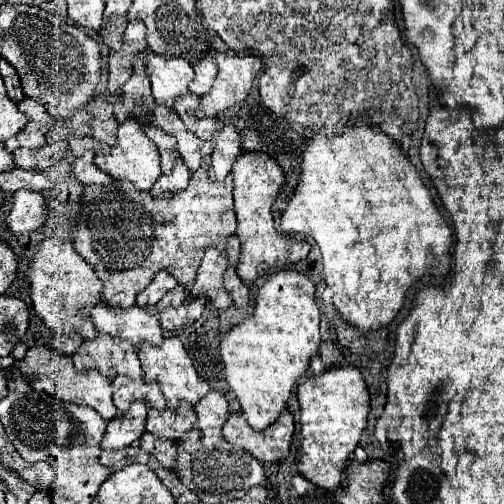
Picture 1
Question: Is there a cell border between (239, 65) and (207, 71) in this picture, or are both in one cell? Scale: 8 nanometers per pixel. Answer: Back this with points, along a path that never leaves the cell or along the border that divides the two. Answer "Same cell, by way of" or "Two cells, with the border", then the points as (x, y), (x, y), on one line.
Two cells, with the border (200, 98), (210, 93), (210, 90), (214, 85), (215, 79), (218, 77), (219, 70), (215, 60)

